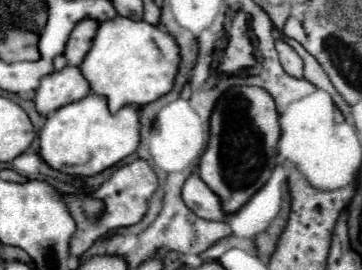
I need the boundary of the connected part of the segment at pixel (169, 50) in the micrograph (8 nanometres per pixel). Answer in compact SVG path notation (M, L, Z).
M116 16L114 20L106 20L98 26L92 48L80 64L80 70L90 82L90 92L106 98L110 112L116 114L122 106L140 108L168 94L178 72L178 62L178 46L160 26Z

